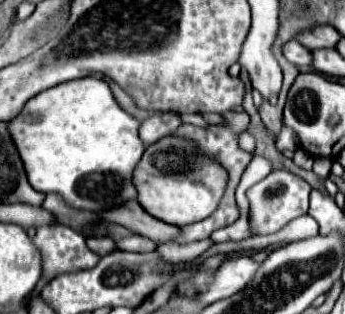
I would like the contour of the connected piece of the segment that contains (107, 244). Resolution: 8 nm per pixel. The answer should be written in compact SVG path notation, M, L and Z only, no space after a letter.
M88 237L86 242L100 242L100 256L104 256L116 249L115 241L110 237Z

